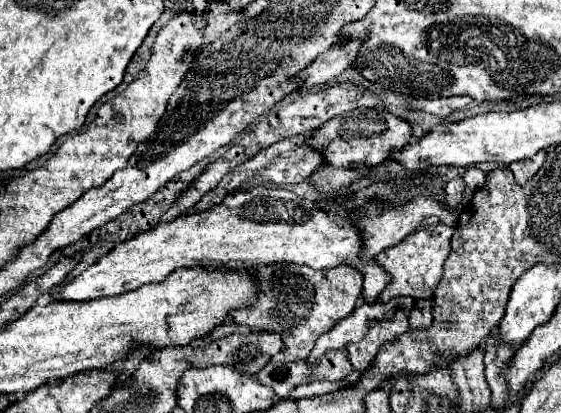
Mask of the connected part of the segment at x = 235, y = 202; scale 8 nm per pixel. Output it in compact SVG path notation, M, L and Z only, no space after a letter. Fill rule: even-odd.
M254 186L226 196L226 200L202 214L180 216L172 222L158 224L152 230L140 232L134 238L116 244L94 266L86 268L74 280L50 292L52 300L86 302L96 298L118 296L136 290L150 282L164 280L176 268L192 266L228 266L228 268L258 268L262 264L292 262L314 270L328 270L348 264L362 270L362 298L374 304L390 282L390 274L372 258L362 260L362 234L350 222L332 220L316 202L300 198L288 188Z

